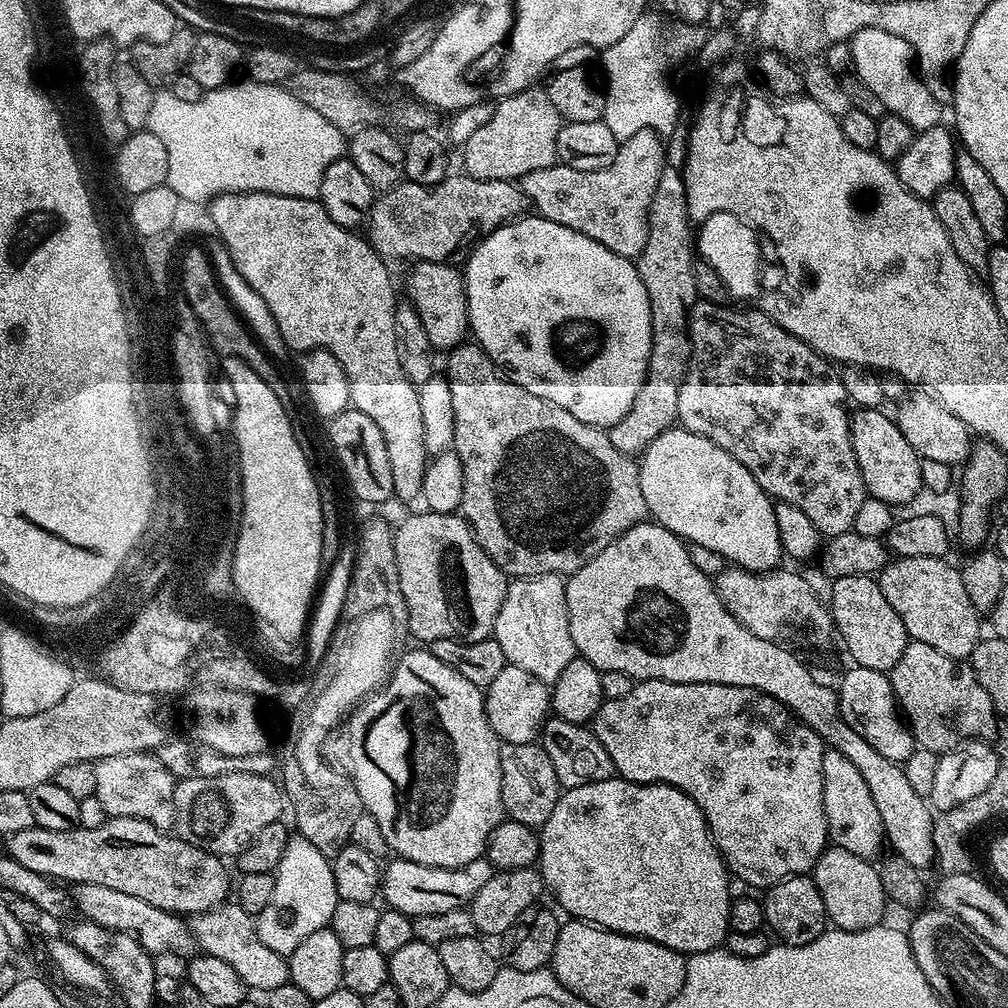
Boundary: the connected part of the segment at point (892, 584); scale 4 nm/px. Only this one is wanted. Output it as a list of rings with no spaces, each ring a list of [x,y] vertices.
[[[938,556],[892,558],[878,573],[878,579],[886,602],[894,606],[911,639],[926,642],[926,646],[934,646],[934,650],[942,650],[942,654],[955,660],[967,661],[976,643],[982,639],[982,616],[976,611],[974,602],[970,602],[966,586],[962,586],[960,568],[948,562]]]

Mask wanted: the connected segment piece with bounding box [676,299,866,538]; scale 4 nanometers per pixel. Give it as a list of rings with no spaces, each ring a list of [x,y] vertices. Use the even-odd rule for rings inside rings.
[[[697,299],[695,306],[690,310],[688,336],[692,340],[692,353],[688,359],[688,369],[682,378],[682,390],[678,390],[676,419],[679,427],[698,434],[702,438],[710,438],[710,442],[714,442],[714,446],[722,446],[722,450],[726,450],[726,454],[738,458],[738,462],[742,462],[742,466],[746,466],[746,470],[750,470],[750,474],[754,474],[754,482],[758,482],[758,486],[762,486],[766,495],[771,496],[773,501],[796,506],[798,510],[802,510],[802,514],[806,514],[806,518],[810,518],[810,522],[814,522],[814,526],[825,537],[831,538],[843,532],[852,531],[852,523],[858,514],[858,509],[862,506],[866,489],[862,474],[858,470],[858,462],[854,458],[854,446],[848,425],[850,408],[844,398],[839,371],[806,342],[802,342],[798,338],[794,338],[794,334],[782,330],[782,326],[774,323],[768,317],[767,312],[763,310],[739,312],[738,309],[732,307]]]

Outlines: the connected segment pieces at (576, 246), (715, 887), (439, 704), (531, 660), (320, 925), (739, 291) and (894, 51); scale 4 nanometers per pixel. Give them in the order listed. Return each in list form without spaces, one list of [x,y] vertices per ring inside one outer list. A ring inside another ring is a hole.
[[[525,214],[519,220],[504,224],[483,237],[467,256],[468,261],[462,264],[462,271],[468,303],[468,326],[475,343],[484,349],[484,353],[508,379],[530,390],[530,394],[546,398],[546,402],[554,402],[554,406],[562,406],[562,410],[570,410],[570,414],[574,414],[578,422],[605,430],[613,428],[622,418],[622,414],[626,414],[626,410],[634,406],[634,398],[638,398],[638,390],[646,378],[652,349],[650,302],[635,263],[629,257],[614,254],[614,250],[606,250],[606,246],[594,242],[594,238],[586,238],[586,234],[578,234],[578,230],[570,230],[570,226],[550,222],[539,214]]]
[[[613,778],[602,782],[590,782],[590,786],[569,788],[561,795],[559,802],[546,818],[544,827],[539,829],[540,859],[538,871],[544,877],[545,889],[565,908],[569,917],[608,928],[611,932],[620,932],[624,936],[637,936],[643,940],[653,940],[675,952],[691,954],[709,952],[711,948],[721,947],[728,939],[728,880],[730,873],[721,858],[712,834],[708,831],[708,823],[704,820],[702,810],[682,790],[672,788],[668,784],[636,784],[632,780]]]
[[[408,650],[396,664],[388,683],[361,703],[347,717],[346,728],[347,724],[348,764],[352,767],[350,783],[358,790],[363,811],[370,813],[374,822],[378,822],[382,835],[386,837],[389,853],[395,854],[401,860],[418,862],[435,868],[460,868],[463,864],[481,859],[485,855],[490,834],[504,816],[504,807],[502,806],[502,770],[500,769],[502,741],[494,734],[494,730],[486,718],[482,689],[474,686],[474,682],[462,678],[462,674],[458,674],[458,670],[450,670],[450,666],[446,666],[446,662],[438,662],[438,658],[434,658],[431,650],[424,650],[424,652]]]
[[[558,572],[513,579],[508,585],[508,593],[502,602],[502,610],[498,610],[498,622],[494,633],[494,638],[498,646],[502,646],[502,654],[506,654],[509,664],[526,670],[526,674],[534,674],[534,678],[538,678],[549,686],[555,682],[558,674],[562,674],[562,670],[566,670],[566,665],[578,656],[574,638],[570,638],[565,583],[565,577]]]
[[[299,834],[289,839],[286,854],[282,854],[282,862],[278,862],[274,875],[274,898],[270,898],[270,906],[255,917],[256,929],[263,944],[270,946],[274,954],[287,958],[310,934],[331,925],[334,906],[341,899],[334,886],[331,859]]]
[[[715,212],[701,221],[697,229],[696,250],[699,257],[714,266],[733,299],[752,298],[760,288],[760,246],[756,236],[757,231],[733,212]]]
[[[863,28],[852,35],[850,43],[855,79],[870,86],[872,93],[881,100],[885,113],[902,118],[902,122],[909,124],[913,133],[930,130],[935,124],[941,123],[942,106],[921,80],[912,47],[906,38],[898,38],[898,34],[890,34],[886,30]]]

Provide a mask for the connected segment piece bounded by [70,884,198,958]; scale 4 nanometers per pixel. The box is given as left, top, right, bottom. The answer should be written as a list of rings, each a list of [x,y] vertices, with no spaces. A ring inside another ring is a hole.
[[[74,884],[70,888],[72,902],[75,911],[83,919],[94,922],[98,926],[106,926],[106,930],[122,930],[122,934],[130,934],[141,946],[153,954],[159,952],[173,952],[176,956],[188,958],[197,951],[198,945],[196,939],[192,936],[192,929],[181,917],[174,912],[158,910],[158,906],[150,906],[150,902],[142,902],[142,898],[133,898],[130,894],[122,894],[122,890],[114,890],[110,886],[94,886],[93,884]]]

